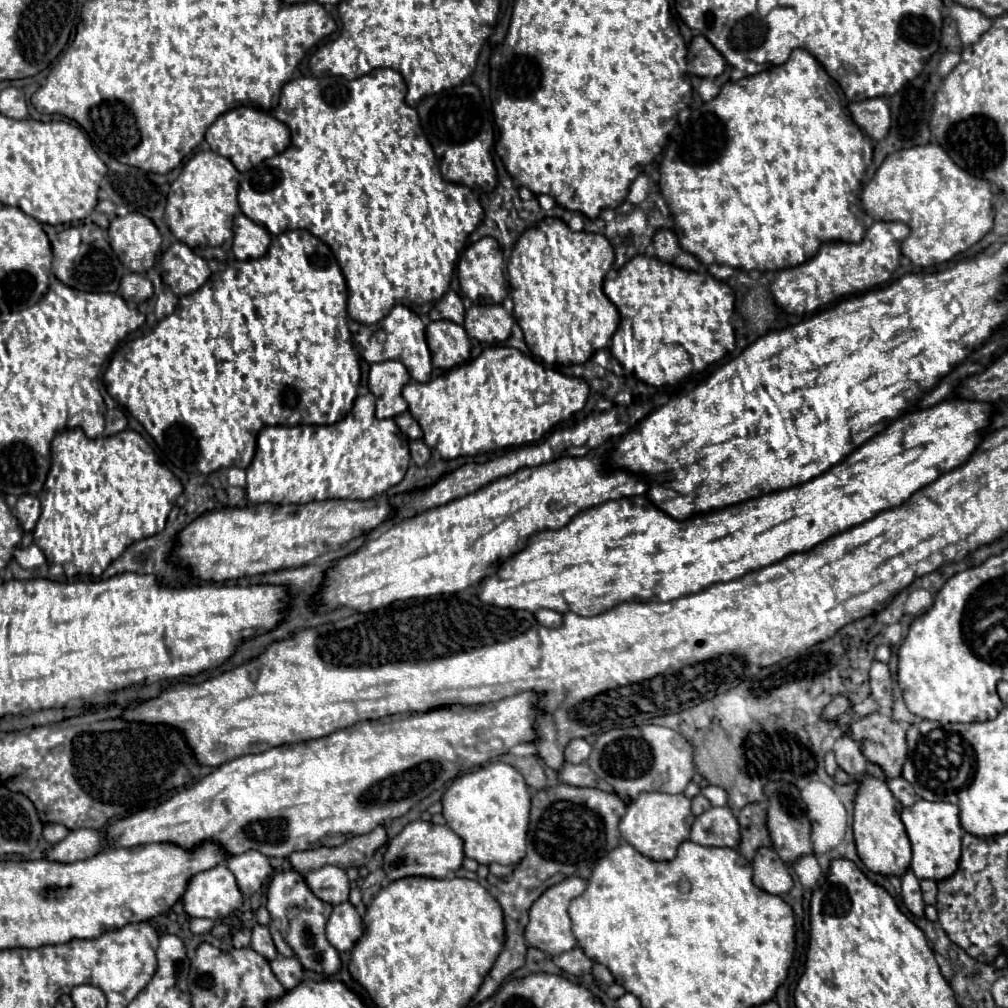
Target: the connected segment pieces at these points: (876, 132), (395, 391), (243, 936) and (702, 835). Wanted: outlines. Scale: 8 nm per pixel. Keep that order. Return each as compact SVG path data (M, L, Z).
M883 98L851 102L849 112L851 112L853 120L857 122L857 126L873 140L881 140L887 136L889 124L891 124L891 112Z
M397 360L371 364L369 390L377 398L377 416L393 418L407 410L407 402L401 396L403 386L411 380L407 368Z
M241 928L233 934L233 946L235 948L245 948L245 946L249 946L249 942L251 942L251 930Z
M729 806L709 808L695 818L691 826L691 840L703 846L729 846L739 844L739 822Z

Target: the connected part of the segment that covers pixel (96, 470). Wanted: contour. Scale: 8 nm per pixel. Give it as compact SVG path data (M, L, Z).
M69 428L69 430L63 430L59 432L53 442L51 442L51 470L47 474L47 482L39 494L39 500L43 502L41 506L41 516L37 520L37 526L33 530L35 534L35 544L39 544L39 548L43 548L43 554L47 556L47 562L49 564L61 564L65 574L67 576L77 576L77 574L89 574L89 576L101 576L103 570L113 562L117 560L127 546L131 546L133 542L141 540L141 538L147 538L147 536L153 536L157 532L161 532L165 528L165 522L167 522L167 514L171 512L171 508L175 506L177 502L177 496L183 492L183 486L181 482L177 480L177 476L165 468L163 464L159 464L153 448L145 442L145 438L139 434L139 432L133 432L133 430L123 430L115 436L107 436L107 438L87 438L85 432L81 428Z

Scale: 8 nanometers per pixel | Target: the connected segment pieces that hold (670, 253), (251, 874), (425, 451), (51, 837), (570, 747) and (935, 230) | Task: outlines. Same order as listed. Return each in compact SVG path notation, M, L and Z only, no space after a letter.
M657 230L653 236L653 244L655 244L655 254L659 260L663 262L673 262L673 258L681 252L677 236L673 234L673 230Z
M249 850L239 856L231 856L227 860L227 868L233 872L233 876L239 884L239 890L245 896L257 892L261 888L263 880L271 874L271 866L269 866L267 856L263 856L255 850Z
M413 440L409 444L409 448L411 448L411 458L413 458L413 462L417 466L423 466L431 458L431 450L429 450L429 446L423 440Z
M45 824L43 826L43 836L45 836L45 840L49 842L49 844L57 844L57 842L61 842L65 836L67 836L67 828L63 826L63 824Z
M571 740L565 748L565 760L571 762L571 764L581 764L589 758L589 752L591 752L591 744L587 740Z
M939 144L913 146L889 154L861 192L863 210L873 220L903 222L911 228L901 252L919 268L949 262L979 242L993 228L991 200L991 184L961 170Z

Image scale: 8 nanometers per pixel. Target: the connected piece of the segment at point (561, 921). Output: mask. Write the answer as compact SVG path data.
M577 876L565 878L563 882L547 888L533 902L533 906L529 910L529 924L525 926L525 940L527 940L527 944L533 946L533 948L543 950L549 956L557 956L561 952L567 952L567 950L575 948L575 936L571 932L571 920L567 916L567 908L569 908L569 902L573 898L577 898L583 890L585 890L585 880L581 880Z

